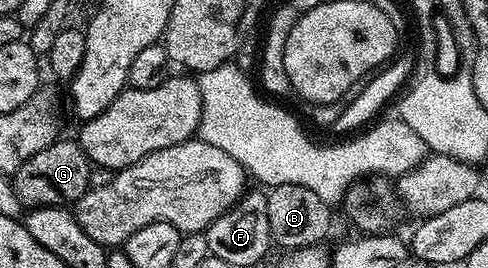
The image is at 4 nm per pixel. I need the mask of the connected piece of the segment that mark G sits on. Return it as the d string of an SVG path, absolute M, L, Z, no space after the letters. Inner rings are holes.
M57 138L55 143L46 145L34 157L30 157L16 170L16 195L22 202L33 207L68 207L75 205L90 189L94 179L94 165L86 157L75 138Z

